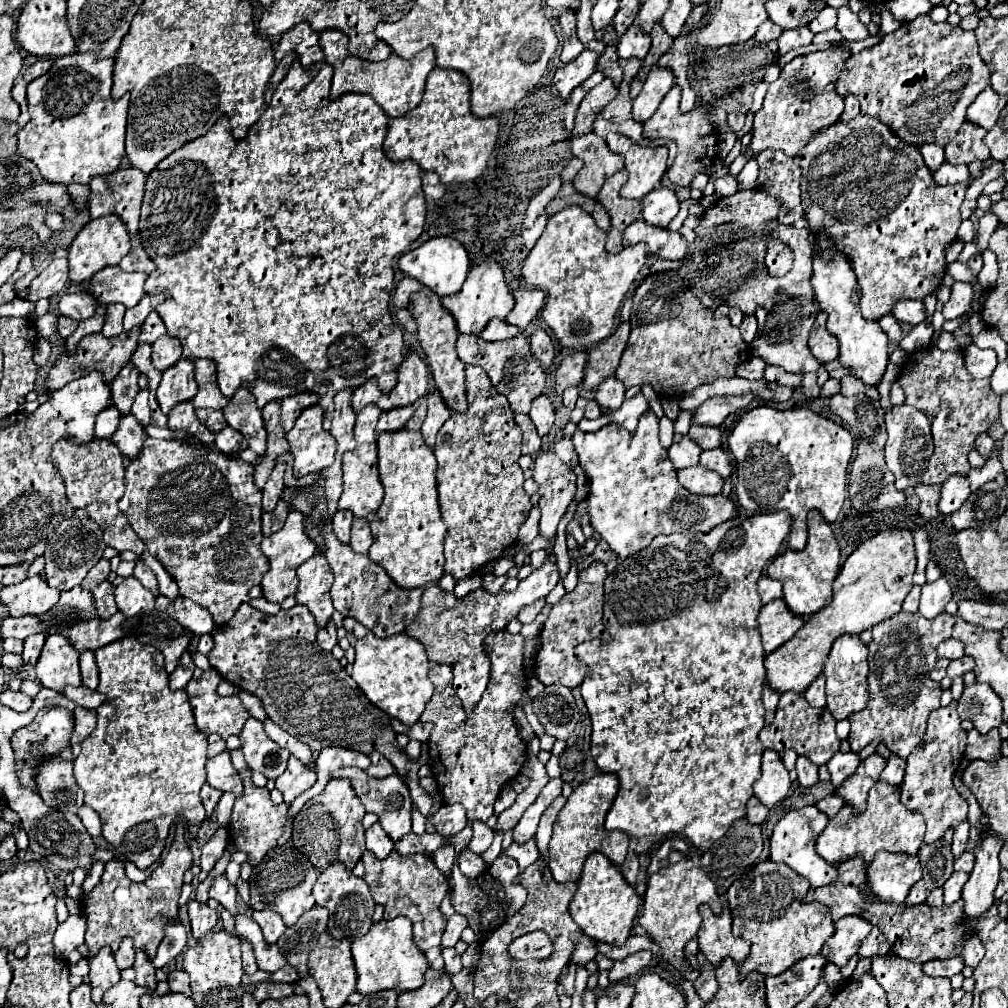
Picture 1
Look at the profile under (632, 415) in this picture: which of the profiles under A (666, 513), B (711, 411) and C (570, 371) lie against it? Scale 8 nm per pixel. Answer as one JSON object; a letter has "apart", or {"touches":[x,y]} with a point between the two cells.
{"A":{"touches":[626,428]},"B":"apart","C":"apart"}

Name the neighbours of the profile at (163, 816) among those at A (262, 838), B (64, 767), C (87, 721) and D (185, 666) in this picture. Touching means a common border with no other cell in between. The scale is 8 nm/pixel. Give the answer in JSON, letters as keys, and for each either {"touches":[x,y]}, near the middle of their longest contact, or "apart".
{"A":"apart","B":{"touches":[77,784]},"C":{"touches":[93,728]},"D":{"touches":[171,688]}}

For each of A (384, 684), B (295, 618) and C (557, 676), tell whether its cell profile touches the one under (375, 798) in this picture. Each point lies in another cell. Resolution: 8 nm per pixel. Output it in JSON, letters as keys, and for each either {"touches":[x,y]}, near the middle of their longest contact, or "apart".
{"A":"apart","B":{"touches":[409,792]},"C":"apart"}

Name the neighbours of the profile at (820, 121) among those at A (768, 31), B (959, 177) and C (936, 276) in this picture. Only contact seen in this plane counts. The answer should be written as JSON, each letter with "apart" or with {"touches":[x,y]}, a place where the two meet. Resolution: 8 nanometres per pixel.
{"A":"apart","B":"apart","C":{"touches":[813,136]}}

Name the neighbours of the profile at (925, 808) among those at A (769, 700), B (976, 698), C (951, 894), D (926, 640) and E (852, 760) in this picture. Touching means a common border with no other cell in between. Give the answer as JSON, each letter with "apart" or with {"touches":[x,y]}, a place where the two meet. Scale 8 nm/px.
{"A":"apart","B":{"touches":[957,712]},"C":"apart","D":{"touches":[924,733]},"E":"apart"}

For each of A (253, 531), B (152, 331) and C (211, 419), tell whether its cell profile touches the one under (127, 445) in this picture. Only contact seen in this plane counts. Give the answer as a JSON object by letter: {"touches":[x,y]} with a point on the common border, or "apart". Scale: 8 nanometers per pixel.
{"A":{"touches":[138,449]},"B":"apart","C":"apart"}

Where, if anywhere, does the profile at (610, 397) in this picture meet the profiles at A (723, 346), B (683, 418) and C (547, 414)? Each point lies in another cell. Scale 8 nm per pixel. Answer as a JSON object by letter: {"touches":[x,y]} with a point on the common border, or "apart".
{"A":{"touches":[620,380]},"B":"apart","C":"apart"}

